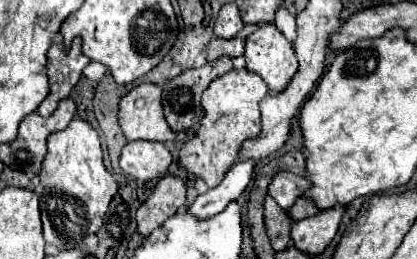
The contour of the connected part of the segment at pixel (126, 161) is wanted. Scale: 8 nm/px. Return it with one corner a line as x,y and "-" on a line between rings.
128,142
120,154
120,168
136,180
154,180
172,164
172,154
162,142

